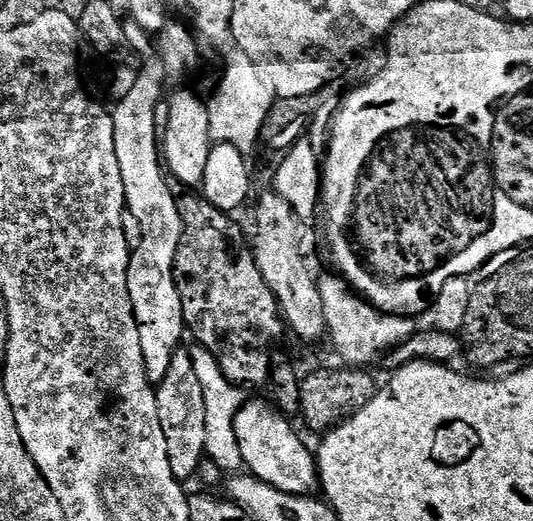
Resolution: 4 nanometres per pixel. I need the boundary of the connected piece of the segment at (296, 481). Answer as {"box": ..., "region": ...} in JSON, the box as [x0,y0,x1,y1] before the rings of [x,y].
{"box":[234,397,318,496],"region":[[[249,397],[242,404],[238,416],[234,416],[234,436],[242,452],[247,473],[260,482],[278,488],[278,492],[312,496],[318,490],[316,454],[308,451],[300,434],[289,419],[276,409],[271,401]]]}

